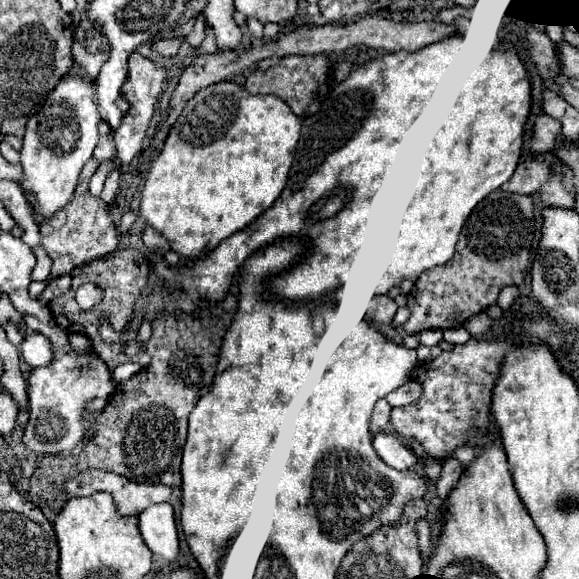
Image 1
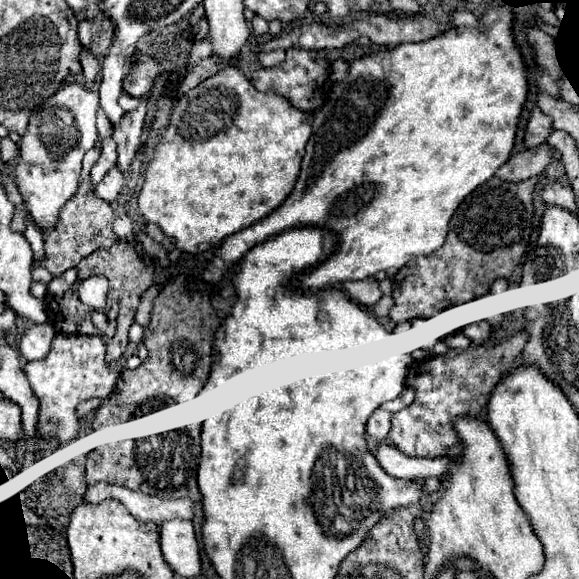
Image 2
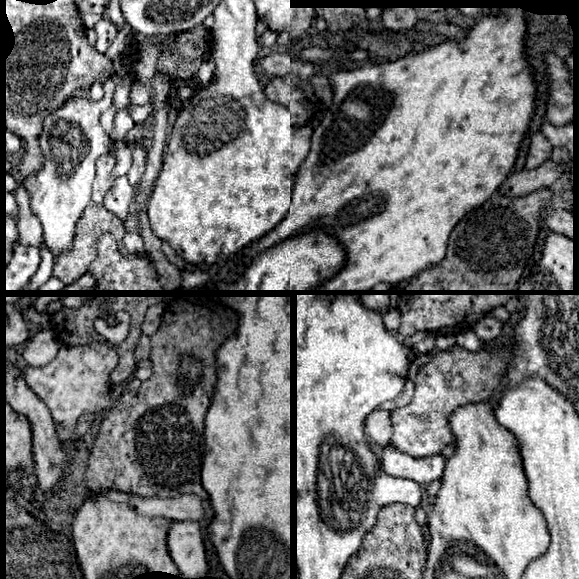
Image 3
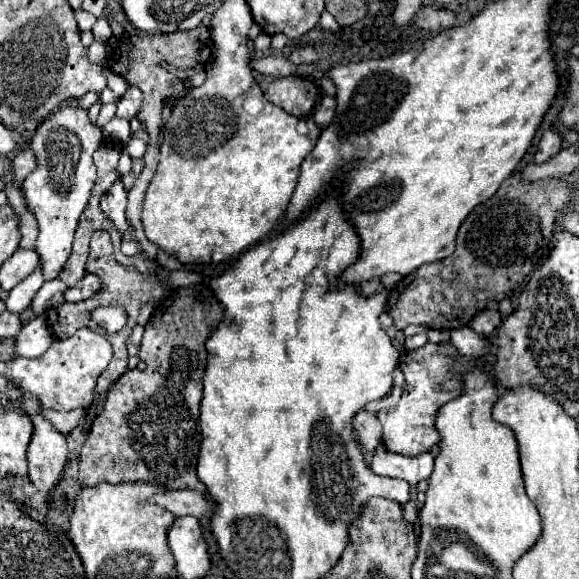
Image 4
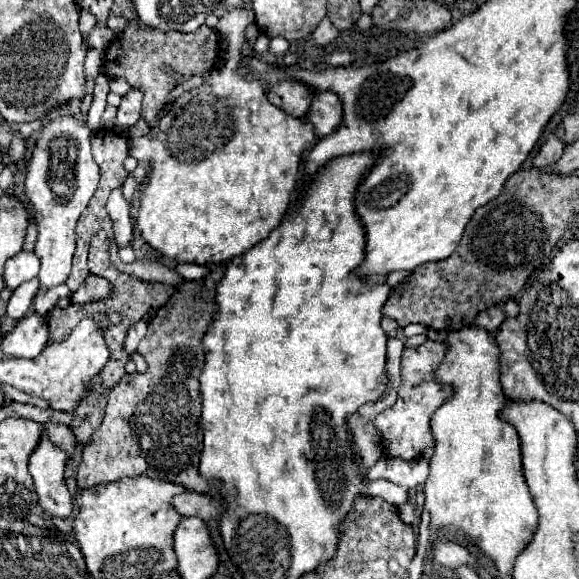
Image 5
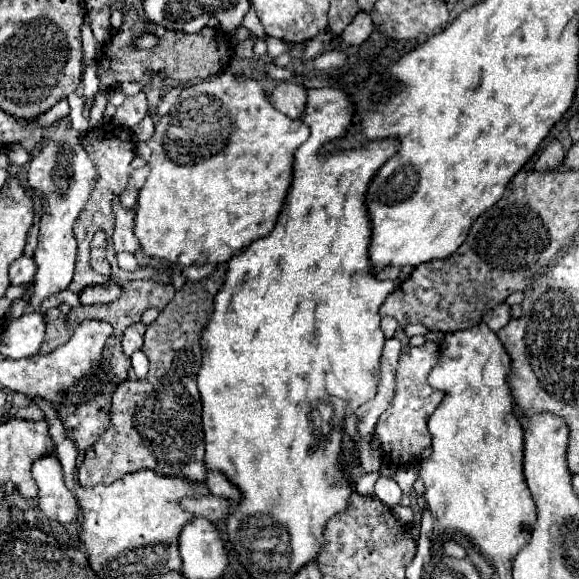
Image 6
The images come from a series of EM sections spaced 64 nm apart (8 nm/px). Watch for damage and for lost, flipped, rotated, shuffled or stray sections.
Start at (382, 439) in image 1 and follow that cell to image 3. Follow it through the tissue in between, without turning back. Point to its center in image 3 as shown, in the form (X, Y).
(422, 471)

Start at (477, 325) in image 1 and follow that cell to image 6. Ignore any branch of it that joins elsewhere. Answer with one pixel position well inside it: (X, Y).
(497, 318)

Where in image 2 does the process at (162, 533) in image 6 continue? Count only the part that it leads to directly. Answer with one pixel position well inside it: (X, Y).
(117, 563)

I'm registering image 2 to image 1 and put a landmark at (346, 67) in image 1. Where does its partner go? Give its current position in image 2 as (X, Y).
(351, 63)

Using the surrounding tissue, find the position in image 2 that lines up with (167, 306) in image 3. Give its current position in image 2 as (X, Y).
(157, 290)

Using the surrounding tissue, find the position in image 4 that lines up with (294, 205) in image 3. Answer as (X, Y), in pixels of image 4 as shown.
(301, 197)

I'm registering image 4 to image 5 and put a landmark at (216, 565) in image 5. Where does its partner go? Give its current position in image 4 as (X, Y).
(216, 565)

